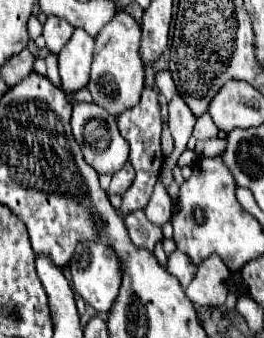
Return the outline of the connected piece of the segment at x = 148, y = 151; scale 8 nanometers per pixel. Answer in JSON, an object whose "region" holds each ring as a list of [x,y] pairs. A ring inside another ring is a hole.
{"region":[[[144,88],[140,102],[130,110],[124,112],[118,118],[118,128],[122,132],[122,136],[128,140],[130,144],[130,164],[136,170],[136,180],[132,184],[132,188],[122,196],[122,206],[118,208],[118,212],[122,216],[128,216],[136,210],[144,210],[148,200],[150,200],[150,192],[154,188],[154,182],[158,180],[158,174],[162,170],[162,150],[160,150],[160,132],[162,132],[162,118],[160,118],[160,104],[158,104],[158,92],[154,92],[152,88]]]}

